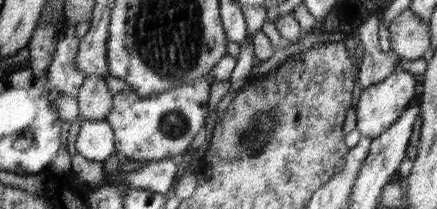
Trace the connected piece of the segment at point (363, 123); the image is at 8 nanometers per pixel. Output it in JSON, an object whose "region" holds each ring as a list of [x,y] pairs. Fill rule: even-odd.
{"region":[[[398,66],[383,82],[364,90],[360,95],[360,102],[355,106],[357,116],[356,128],[361,132],[361,136],[368,136],[373,139],[386,132],[388,128],[391,128],[400,116],[408,110],[406,104],[416,100],[416,96],[418,96],[416,84],[418,84],[416,76]]]}

